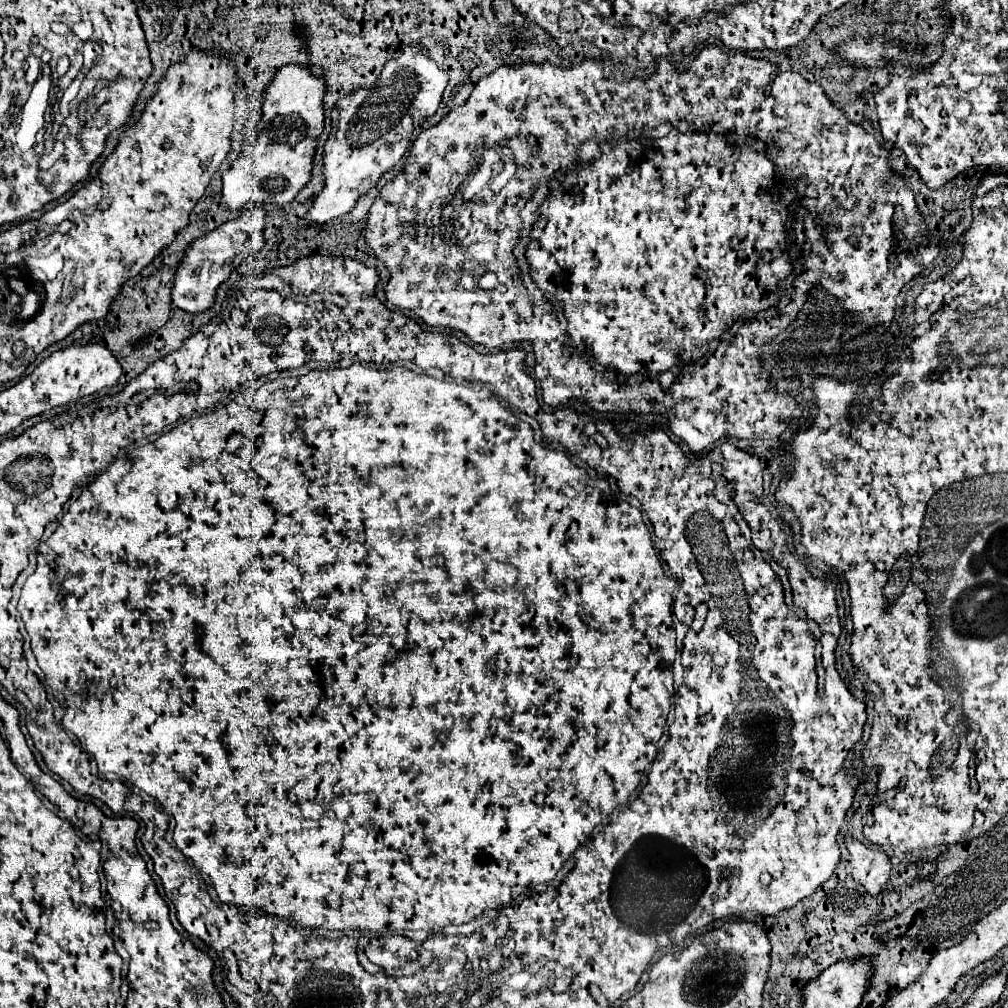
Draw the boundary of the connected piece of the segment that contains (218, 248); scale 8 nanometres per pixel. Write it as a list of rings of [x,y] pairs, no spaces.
[[[250,207],[238,219],[226,221],[222,227],[212,233],[196,239],[186,251],[186,259],[180,263],[174,287],[172,287],[172,303],[174,307],[186,313],[202,313],[214,305],[216,289],[230,277],[230,273],[252,253],[256,253],[264,245],[264,209]]]

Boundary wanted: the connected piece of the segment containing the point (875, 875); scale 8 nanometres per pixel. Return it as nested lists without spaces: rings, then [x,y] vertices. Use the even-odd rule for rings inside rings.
[[[850,835],[844,837],[844,845],[850,853],[850,875],[856,879],[870,895],[878,895],[890,877],[890,857],[886,851],[870,849]]]

